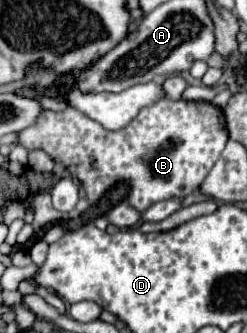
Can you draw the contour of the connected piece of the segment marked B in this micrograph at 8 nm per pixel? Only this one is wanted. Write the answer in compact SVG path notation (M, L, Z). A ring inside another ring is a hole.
M160 99L156 105L142 109L138 117L120 131L106 131L100 123L92 121L84 113L68 107L64 111L42 111L38 121L24 131L20 131L20 145L24 145L28 151L42 149L46 151L54 163L64 165L70 169L70 173L80 179L86 187L86 197L96 203L108 187L112 187L116 181L124 181L130 185L128 203L136 211L148 209L156 201L164 201L170 197L186 197L194 189L202 185L212 165L218 161L220 153L224 151L224 145L228 141L226 121L220 107L214 107L206 101L184 101L184 99Z

